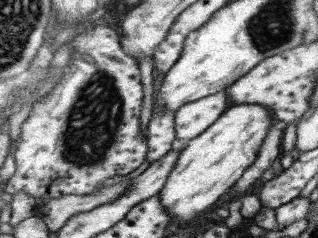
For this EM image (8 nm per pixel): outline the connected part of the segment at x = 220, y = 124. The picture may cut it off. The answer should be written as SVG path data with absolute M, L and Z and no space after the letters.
M234 103L206 132L190 141L179 152L176 167L158 194L160 200L164 200L164 208L172 214L172 219L193 222L200 212L212 209L256 163L275 123L276 116L262 104Z

